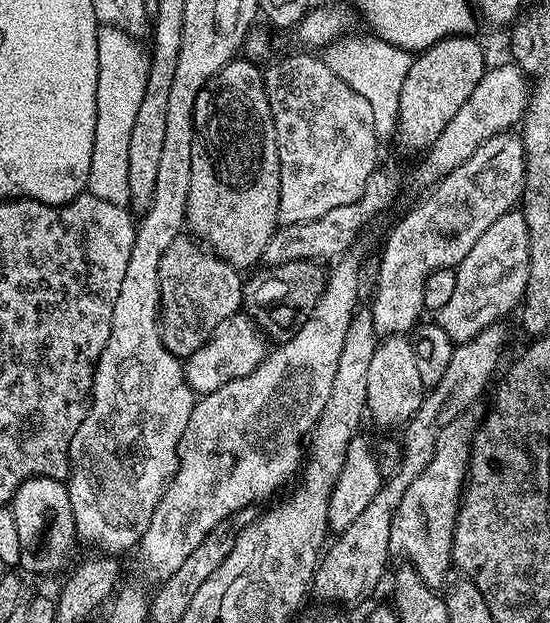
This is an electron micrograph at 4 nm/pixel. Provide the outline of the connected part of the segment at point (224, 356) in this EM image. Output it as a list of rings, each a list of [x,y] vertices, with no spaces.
[[[244,313],[232,315],[219,327],[212,339],[184,360],[185,381],[198,396],[209,395],[215,389],[227,385],[227,381],[235,381],[239,377],[247,377],[265,360],[267,339],[253,325],[253,320]]]

